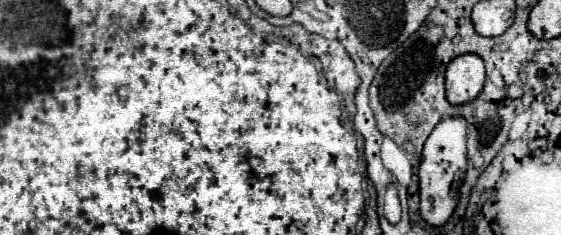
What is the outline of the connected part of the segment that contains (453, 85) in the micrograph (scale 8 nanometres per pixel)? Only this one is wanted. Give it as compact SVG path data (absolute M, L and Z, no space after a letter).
M459 55L447 65L445 91L451 105L471 103L483 89L485 65L477 55Z

